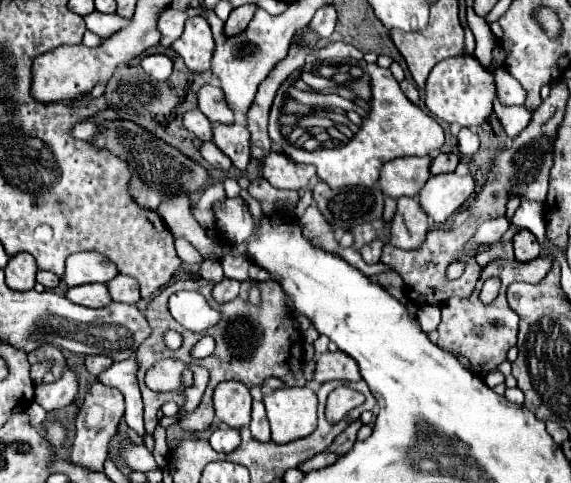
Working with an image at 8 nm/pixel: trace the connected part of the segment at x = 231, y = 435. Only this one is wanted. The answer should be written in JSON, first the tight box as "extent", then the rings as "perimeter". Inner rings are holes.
{"extent":[209,428,241,454],"perimeter":[[[217,428],[211,438],[209,438],[211,446],[215,452],[223,452],[223,454],[229,454],[233,450],[239,448],[241,444],[241,436],[239,436],[239,430],[233,430],[233,428]]]}

